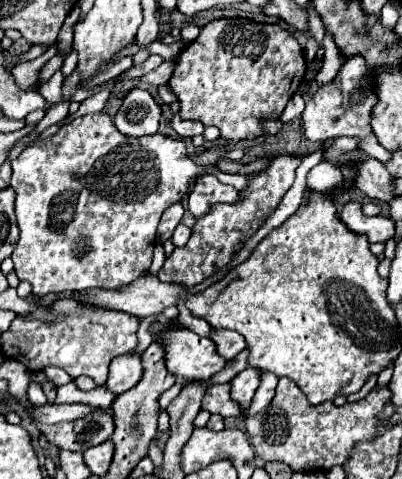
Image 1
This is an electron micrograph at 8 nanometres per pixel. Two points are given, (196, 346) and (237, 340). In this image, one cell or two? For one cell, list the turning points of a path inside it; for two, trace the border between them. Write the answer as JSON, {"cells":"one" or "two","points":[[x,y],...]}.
{"cells":"two","points":[[209,337],[214,342],[214,345],[216,346],[216,351],[222,357],[224,357],[224,359],[227,359],[227,362]]}

